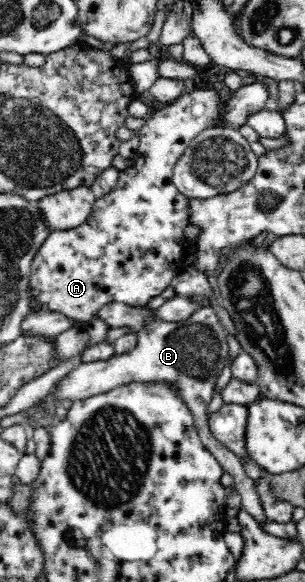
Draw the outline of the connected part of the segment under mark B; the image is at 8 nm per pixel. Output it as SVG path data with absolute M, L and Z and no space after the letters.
M204 303L204 306L185 320L160 321L151 327L136 331L135 334L138 337L137 346L131 352L115 354L109 360L81 363L56 381L49 391L49 398L55 398L56 404L60 405L63 400L85 400L87 397L104 394L120 384L133 381L163 382L167 385L175 383L181 397L193 413L201 442L219 461L224 473L233 477L232 486L241 495L242 508L263 526L263 522L268 522L268 518L263 512L255 482L245 473L241 459L213 436L208 425L208 406L213 398L217 378L226 374L223 368L229 364L227 330L220 322L220 310Z

